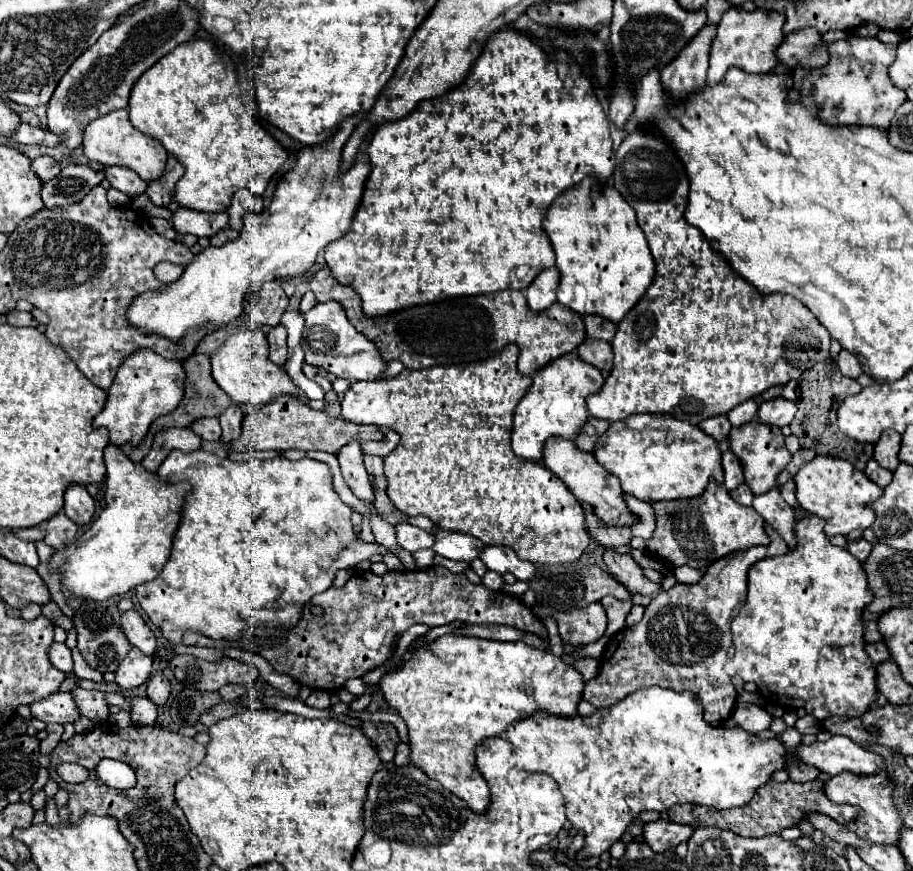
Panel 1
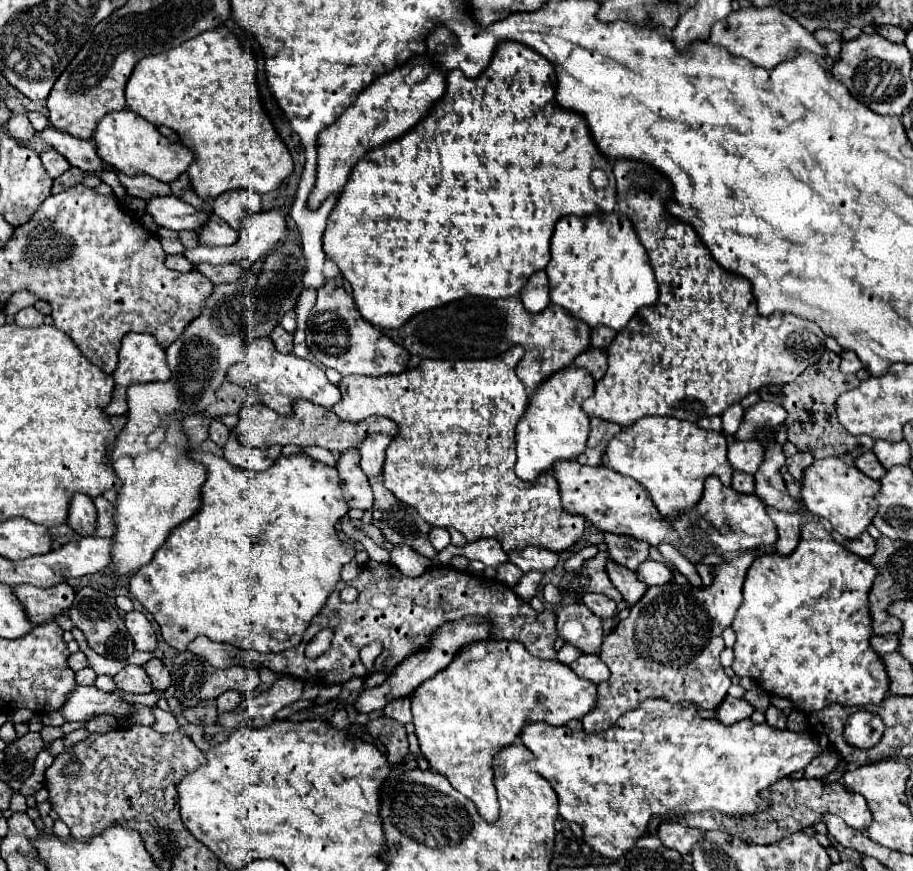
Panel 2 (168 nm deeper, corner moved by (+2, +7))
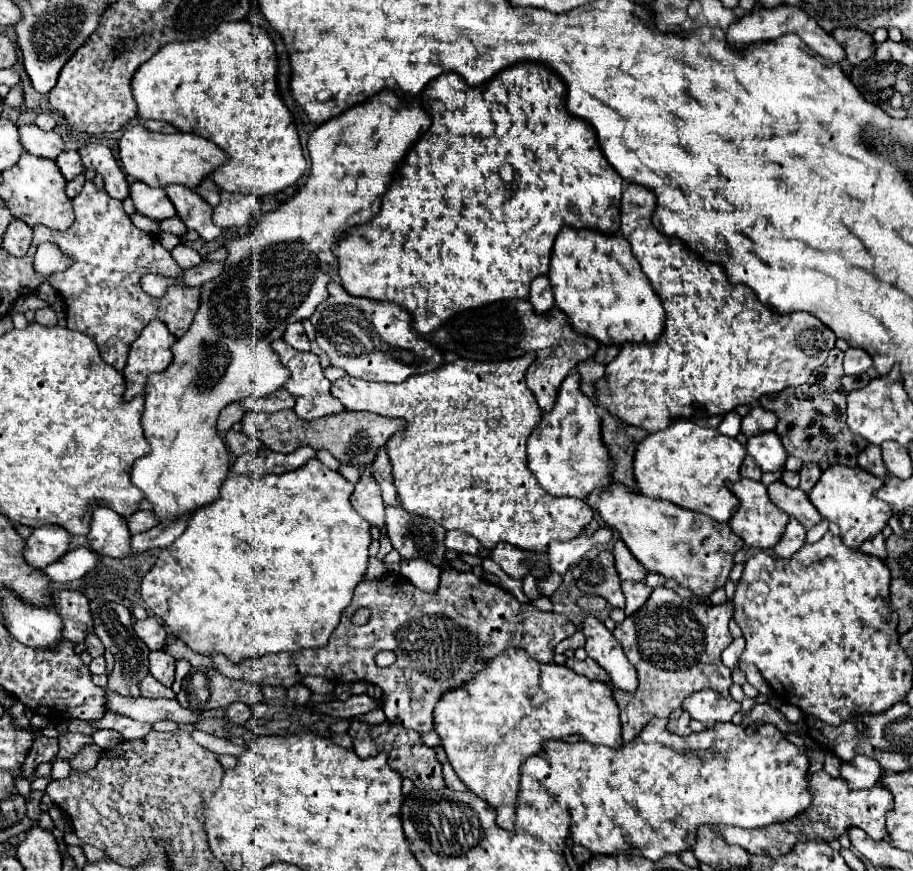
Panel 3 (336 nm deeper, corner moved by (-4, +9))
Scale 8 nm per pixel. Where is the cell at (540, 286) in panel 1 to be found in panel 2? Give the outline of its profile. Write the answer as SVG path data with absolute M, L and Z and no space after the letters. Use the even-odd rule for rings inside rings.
M538 271L528 279L526 287L520 293L520 299L530 313L538 313L540 309L546 309L546 305L550 303L550 287L548 287L546 271Z

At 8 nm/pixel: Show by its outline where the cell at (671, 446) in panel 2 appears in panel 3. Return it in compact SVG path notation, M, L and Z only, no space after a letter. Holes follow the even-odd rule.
M688 419L674 421L666 431L648 435L636 449L634 477L642 495L670 501L678 507L704 513L718 523L728 523L738 509L738 499L728 483L740 479L746 447L716 429L698 427Z

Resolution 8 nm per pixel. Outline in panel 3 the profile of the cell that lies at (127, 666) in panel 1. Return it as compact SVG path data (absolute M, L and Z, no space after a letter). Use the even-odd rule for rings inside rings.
M148 675L142 683L140 683L140 689L142 689L142 695L148 697L148 699L158 699L158 697L166 697L166 699L176 699L174 691L164 687L160 681L156 681L152 675Z

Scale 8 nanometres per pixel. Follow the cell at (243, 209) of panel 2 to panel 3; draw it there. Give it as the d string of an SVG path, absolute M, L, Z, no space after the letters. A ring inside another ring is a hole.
M222 191L220 203L214 209L214 223L222 229L250 225L260 211L260 197L252 193L228 193Z

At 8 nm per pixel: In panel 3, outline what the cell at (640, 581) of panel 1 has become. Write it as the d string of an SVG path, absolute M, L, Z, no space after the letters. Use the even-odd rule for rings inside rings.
M624 581L622 591L626 595L626 607L624 607L626 615L636 613L648 601L648 595L652 593L652 589L646 583L632 583L632 581Z

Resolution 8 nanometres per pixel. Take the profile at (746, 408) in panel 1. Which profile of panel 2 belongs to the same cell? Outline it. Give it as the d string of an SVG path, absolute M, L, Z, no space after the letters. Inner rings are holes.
M730 405L730 409L726 409L726 413L722 413L722 429L730 435L734 435L742 423L744 417L744 407L738 405Z

